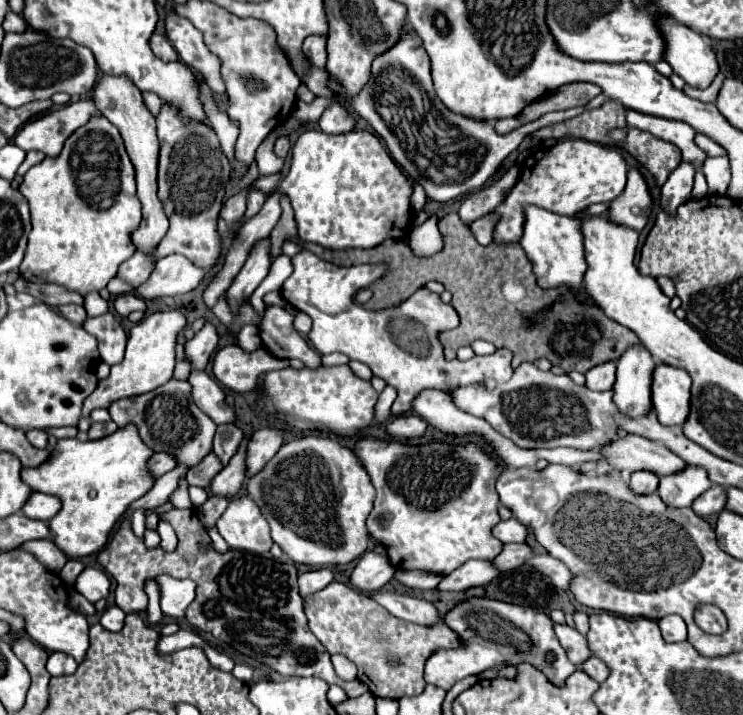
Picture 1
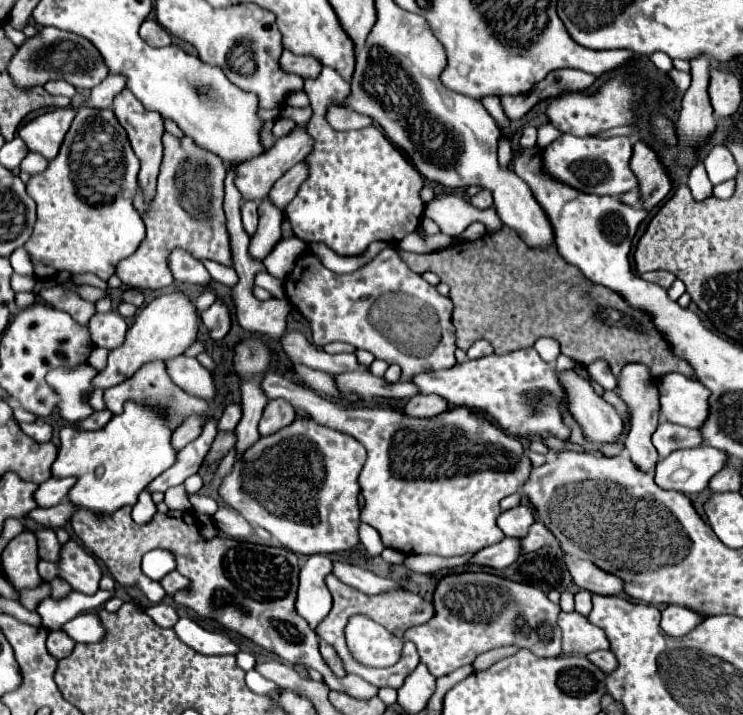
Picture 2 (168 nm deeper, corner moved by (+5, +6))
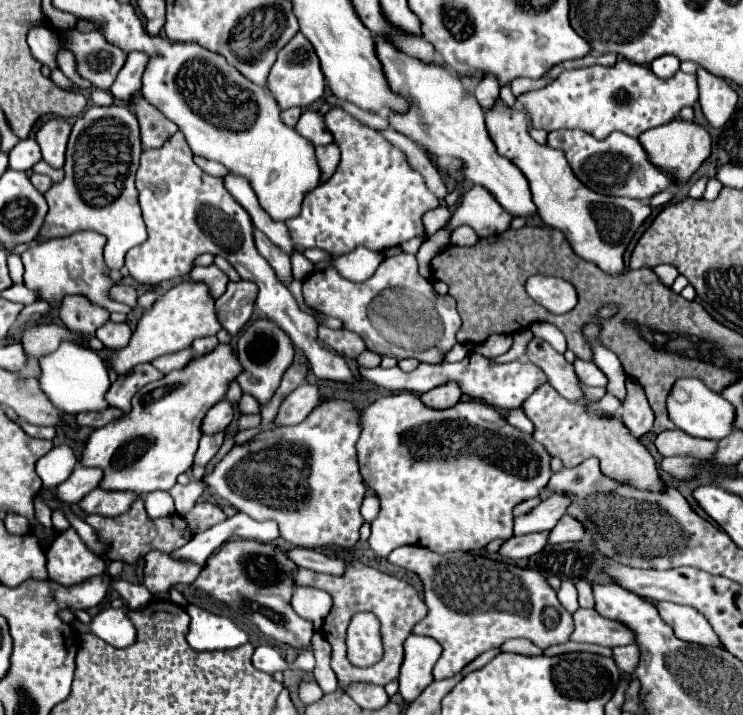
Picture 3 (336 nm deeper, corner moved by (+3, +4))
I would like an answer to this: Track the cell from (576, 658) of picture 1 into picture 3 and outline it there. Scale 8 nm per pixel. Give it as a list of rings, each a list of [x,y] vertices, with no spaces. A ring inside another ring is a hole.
[[[579,608],[573,614],[575,620],[575,632],[571,634],[571,640],[575,642],[593,642],[601,646],[625,646],[635,640],[635,634],[625,626],[619,624],[617,620],[607,620],[599,616],[595,610],[585,610]]]

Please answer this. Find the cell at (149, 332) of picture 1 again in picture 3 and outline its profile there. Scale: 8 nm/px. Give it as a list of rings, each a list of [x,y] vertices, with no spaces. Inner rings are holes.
[[[185,280],[157,298],[153,308],[147,310],[147,314],[143,314],[143,318],[139,320],[129,346],[111,354],[109,366],[113,366],[117,374],[127,374],[137,364],[151,362],[155,356],[161,356],[161,354],[171,354],[171,352],[189,348],[195,338],[213,336],[219,330],[221,330],[221,324],[215,314],[215,300],[207,290],[207,286],[203,282]]]

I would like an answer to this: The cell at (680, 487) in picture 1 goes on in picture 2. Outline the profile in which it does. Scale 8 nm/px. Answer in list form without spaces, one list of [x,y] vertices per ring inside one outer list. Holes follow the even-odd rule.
[[[699,446],[693,450],[675,450],[657,462],[655,480],[665,490],[695,494],[707,488],[709,478],[723,468],[725,460],[727,454],[717,448]]]

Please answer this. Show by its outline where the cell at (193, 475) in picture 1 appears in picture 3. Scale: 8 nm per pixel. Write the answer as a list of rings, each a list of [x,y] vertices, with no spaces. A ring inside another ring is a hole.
[[[243,414],[243,418],[239,418],[237,430],[247,430],[247,428],[255,428],[257,424],[261,424],[261,414]]]

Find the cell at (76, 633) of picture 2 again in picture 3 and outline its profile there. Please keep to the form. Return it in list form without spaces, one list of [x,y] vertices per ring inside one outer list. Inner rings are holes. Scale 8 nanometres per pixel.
[[[129,606],[105,608],[89,626],[75,622],[75,628],[79,632],[91,632],[115,648],[127,648],[137,640],[137,628],[129,618]]]

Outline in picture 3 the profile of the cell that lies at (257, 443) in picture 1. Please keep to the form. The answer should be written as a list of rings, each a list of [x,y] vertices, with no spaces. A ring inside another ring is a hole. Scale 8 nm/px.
[[[301,384],[297,390],[293,390],[281,404],[279,414],[275,418],[277,426],[285,424],[299,424],[305,420],[305,416],[319,404],[319,386],[317,384]]]

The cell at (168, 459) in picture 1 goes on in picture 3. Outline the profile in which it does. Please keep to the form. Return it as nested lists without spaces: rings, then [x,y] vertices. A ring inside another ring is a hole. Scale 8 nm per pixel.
[[[221,400],[217,402],[205,416],[203,424],[201,424],[201,430],[203,434],[215,434],[215,432],[221,432],[225,430],[235,418],[235,408],[229,400]]]

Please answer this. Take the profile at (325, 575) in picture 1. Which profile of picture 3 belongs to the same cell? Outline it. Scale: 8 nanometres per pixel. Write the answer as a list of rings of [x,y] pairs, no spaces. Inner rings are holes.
[[[297,588],[293,592],[293,610],[311,620],[315,624],[315,630],[321,628],[325,616],[329,614],[331,606],[333,606],[333,600],[331,596],[325,592],[325,590],[317,590],[317,588]]]

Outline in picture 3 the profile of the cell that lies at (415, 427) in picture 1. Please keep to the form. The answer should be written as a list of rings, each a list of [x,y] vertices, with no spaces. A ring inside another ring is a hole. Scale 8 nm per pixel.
[[[447,382],[439,388],[433,388],[431,392],[421,394],[421,400],[425,406],[431,406],[431,408],[449,408],[449,406],[457,404],[461,400],[461,396],[463,396],[463,392],[461,392],[459,384]]]

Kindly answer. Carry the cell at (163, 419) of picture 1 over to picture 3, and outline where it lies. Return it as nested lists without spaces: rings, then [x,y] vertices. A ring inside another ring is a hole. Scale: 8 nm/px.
[[[139,364],[131,372],[117,376],[117,380],[111,384],[105,400],[111,406],[121,408],[123,412],[131,412],[131,396],[135,396],[135,392],[139,392],[145,384],[159,380],[159,378],[161,378],[161,372],[157,368],[153,368],[151,364]]]

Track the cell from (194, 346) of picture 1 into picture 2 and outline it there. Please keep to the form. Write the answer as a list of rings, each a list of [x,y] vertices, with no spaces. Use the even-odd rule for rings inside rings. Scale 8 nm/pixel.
[[[217,300],[209,310],[205,310],[201,314],[201,322],[209,330],[209,338],[211,340],[221,340],[229,332],[229,326],[231,326],[231,318],[229,318],[229,312],[227,312],[227,306],[221,300]]]

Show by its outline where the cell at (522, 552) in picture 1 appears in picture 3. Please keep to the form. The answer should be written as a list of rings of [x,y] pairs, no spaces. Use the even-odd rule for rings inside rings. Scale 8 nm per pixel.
[[[563,516],[559,520],[559,524],[551,530],[549,536],[549,544],[561,544],[561,542],[577,542],[583,540],[587,534],[587,528],[583,524],[579,524],[579,520],[571,518],[571,516]]]

